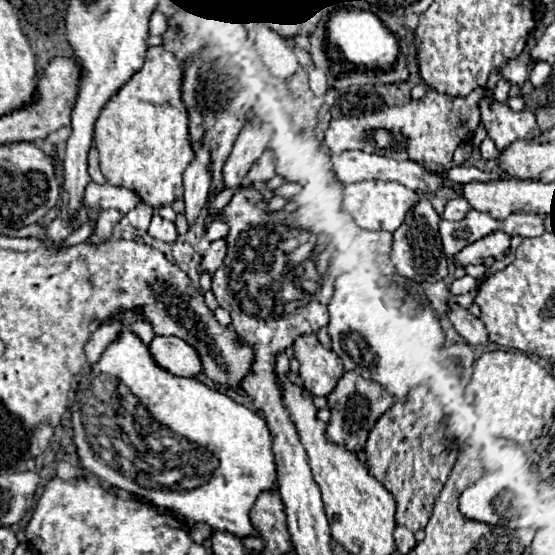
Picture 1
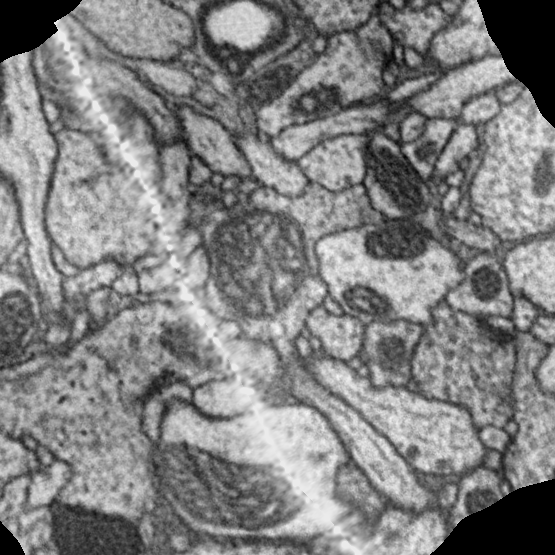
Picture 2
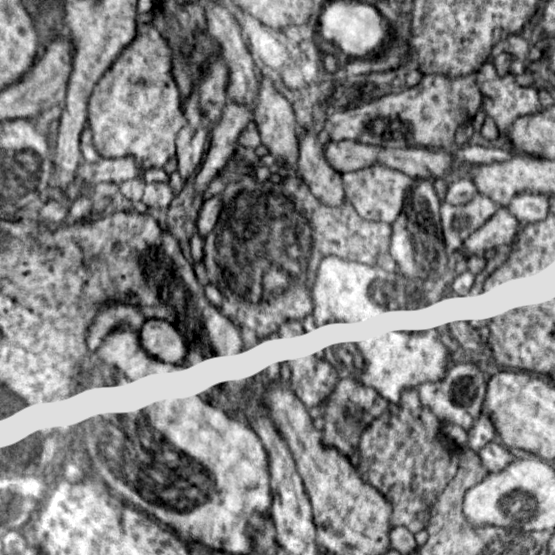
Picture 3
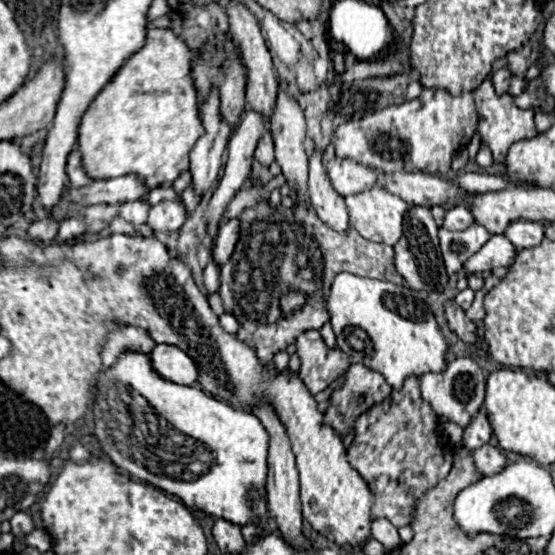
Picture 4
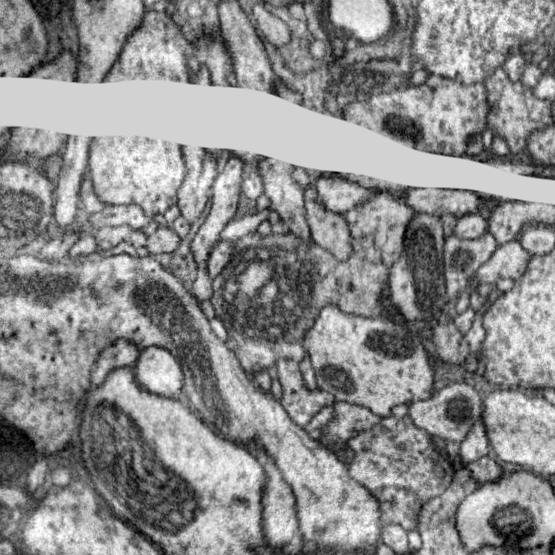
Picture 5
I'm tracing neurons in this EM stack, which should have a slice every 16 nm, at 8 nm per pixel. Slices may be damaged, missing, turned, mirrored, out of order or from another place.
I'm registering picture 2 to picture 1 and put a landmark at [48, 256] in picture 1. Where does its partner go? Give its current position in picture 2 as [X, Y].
[60, 365]

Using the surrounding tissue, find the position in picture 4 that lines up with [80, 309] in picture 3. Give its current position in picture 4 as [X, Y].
[88, 324]

